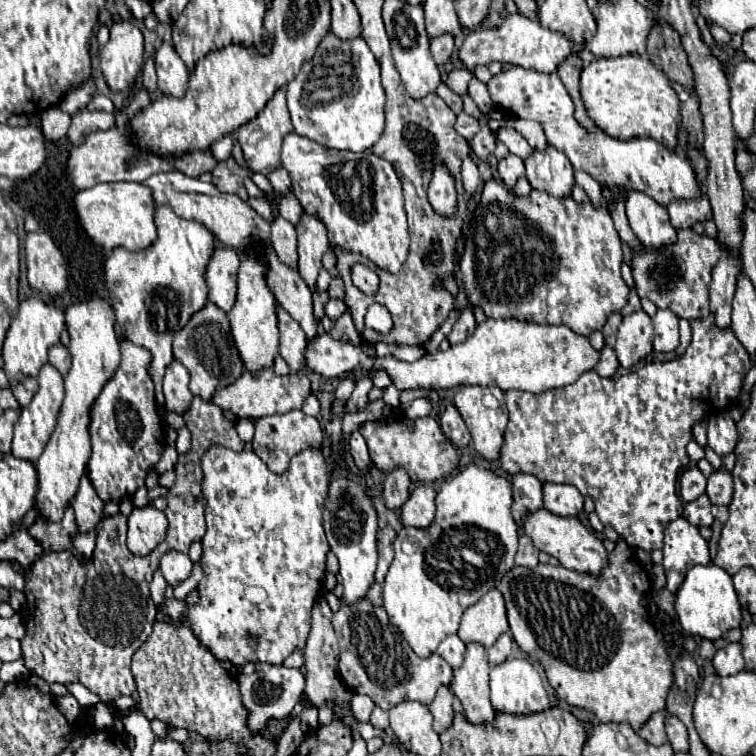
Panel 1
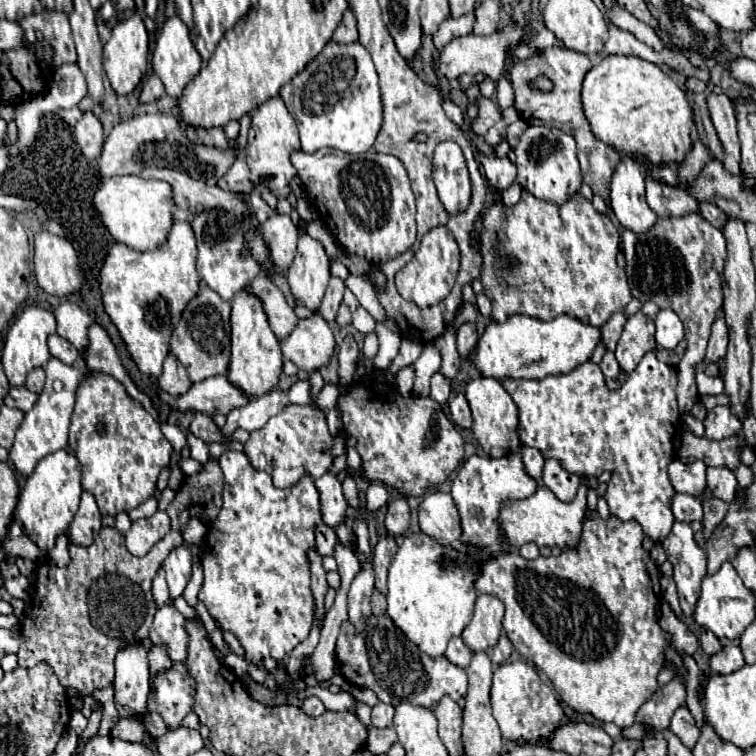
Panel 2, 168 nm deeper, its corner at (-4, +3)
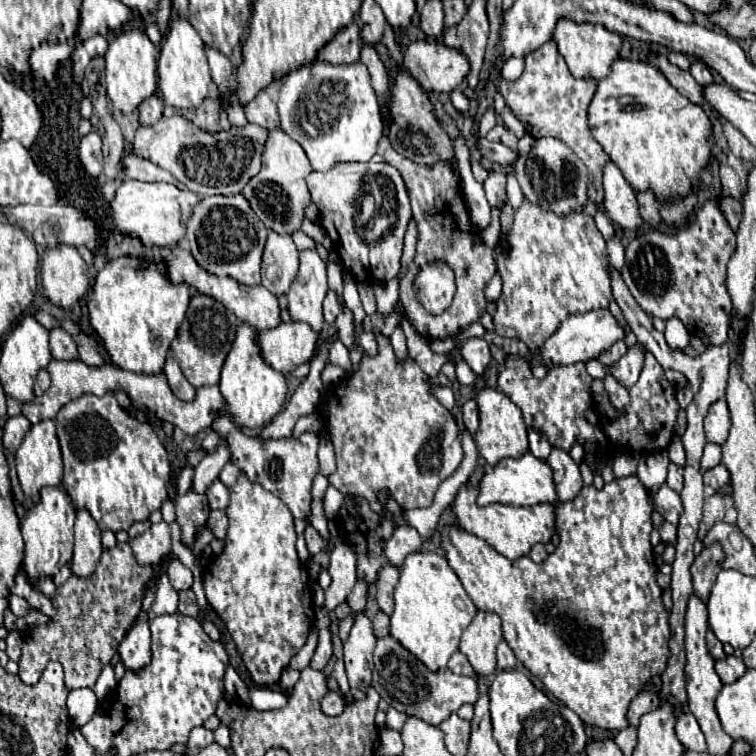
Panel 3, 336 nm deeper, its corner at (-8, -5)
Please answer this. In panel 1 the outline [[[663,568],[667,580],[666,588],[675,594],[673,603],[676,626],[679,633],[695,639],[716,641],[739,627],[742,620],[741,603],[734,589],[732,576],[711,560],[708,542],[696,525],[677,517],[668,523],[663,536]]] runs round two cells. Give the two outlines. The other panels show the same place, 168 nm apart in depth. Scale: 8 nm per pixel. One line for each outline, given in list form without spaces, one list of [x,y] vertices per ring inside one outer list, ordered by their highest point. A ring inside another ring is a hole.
[[[677,517],[675,521],[668,523],[663,536],[663,568],[667,580],[666,588],[673,594],[680,588],[681,582],[685,579],[685,574],[694,565],[709,565],[712,562],[708,542],[702,535],[696,525],[685,521],[684,517]]]
[[[713,562],[709,565],[694,565],[686,572],[685,579],[676,590],[673,607],[677,619],[675,625],[680,625],[679,633],[698,640],[722,639],[730,629],[739,627],[742,620],[742,606],[732,576]]]

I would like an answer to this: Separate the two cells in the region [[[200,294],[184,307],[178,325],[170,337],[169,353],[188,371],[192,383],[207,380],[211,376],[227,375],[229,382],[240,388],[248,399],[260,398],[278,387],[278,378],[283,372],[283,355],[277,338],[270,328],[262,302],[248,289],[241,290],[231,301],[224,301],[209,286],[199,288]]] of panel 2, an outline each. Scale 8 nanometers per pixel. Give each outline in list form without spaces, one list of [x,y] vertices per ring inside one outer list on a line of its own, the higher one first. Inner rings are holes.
[[[202,286],[199,292],[184,307],[179,323],[171,334],[169,347],[169,353],[174,354],[186,368],[192,383],[211,376],[227,375],[230,362],[231,301],[224,301],[209,286]]]
[[[248,289],[231,299],[230,362],[227,377],[248,399],[260,398],[278,387],[283,372],[283,355],[277,338],[270,328],[262,302]]]

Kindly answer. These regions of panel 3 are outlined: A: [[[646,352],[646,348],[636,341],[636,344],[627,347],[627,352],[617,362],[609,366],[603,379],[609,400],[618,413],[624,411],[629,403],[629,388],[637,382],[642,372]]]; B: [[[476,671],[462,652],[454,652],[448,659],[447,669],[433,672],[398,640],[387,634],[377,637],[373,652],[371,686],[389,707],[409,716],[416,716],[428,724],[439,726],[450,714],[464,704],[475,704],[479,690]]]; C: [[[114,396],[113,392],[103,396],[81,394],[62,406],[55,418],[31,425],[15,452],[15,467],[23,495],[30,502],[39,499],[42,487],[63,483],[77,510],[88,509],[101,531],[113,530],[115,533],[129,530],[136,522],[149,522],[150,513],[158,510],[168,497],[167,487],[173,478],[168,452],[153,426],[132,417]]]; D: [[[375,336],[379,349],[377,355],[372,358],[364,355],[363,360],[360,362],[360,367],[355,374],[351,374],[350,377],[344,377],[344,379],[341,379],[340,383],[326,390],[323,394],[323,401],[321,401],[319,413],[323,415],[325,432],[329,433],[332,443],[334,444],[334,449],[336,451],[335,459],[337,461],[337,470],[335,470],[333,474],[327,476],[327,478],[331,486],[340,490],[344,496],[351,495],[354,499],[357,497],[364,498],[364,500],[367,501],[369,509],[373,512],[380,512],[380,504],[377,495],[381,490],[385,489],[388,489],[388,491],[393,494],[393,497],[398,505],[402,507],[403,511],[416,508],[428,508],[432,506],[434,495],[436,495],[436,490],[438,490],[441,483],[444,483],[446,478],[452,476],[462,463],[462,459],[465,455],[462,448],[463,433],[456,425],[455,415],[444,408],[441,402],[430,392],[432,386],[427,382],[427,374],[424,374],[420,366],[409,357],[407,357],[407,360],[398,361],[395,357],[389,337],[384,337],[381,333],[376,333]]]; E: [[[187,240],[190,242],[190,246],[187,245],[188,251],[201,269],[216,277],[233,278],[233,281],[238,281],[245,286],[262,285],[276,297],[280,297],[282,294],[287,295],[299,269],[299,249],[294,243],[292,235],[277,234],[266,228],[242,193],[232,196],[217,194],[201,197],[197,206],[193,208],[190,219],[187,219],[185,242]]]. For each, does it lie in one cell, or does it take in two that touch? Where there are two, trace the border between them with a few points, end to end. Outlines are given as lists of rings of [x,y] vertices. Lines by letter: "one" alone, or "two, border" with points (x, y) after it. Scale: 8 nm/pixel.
A: two, border (610, 370), (618, 380), (628, 389)
B: two, border (447, 669), (455, 673), (474, 677)
C: two, border (56, 418), (56, 437), (62, 457), (61, 482)
D: one
E: two, border (269, 230), (266, 234), (260, 260), (261, 284)

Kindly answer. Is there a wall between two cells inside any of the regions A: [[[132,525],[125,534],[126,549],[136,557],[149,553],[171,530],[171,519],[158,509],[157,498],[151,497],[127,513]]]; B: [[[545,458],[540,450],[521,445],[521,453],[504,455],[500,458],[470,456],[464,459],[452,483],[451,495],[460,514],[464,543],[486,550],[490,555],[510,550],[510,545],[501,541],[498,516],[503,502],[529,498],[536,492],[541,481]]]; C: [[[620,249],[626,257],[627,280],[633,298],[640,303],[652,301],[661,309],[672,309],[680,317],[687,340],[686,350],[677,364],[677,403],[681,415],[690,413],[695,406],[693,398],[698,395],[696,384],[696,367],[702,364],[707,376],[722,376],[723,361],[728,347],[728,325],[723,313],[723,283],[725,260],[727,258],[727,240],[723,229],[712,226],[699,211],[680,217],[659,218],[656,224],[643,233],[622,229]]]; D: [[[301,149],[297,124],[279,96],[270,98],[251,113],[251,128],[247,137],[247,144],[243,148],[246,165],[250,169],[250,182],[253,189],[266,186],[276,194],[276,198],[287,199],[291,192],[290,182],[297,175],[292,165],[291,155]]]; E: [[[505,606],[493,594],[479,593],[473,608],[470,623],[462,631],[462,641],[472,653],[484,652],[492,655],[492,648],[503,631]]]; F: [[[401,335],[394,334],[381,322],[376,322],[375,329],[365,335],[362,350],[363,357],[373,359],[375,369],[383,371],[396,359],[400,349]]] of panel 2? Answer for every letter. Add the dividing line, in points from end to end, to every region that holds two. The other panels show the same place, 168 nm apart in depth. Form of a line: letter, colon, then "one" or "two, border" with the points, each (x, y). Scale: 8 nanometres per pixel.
A: two, border (157, 508), (152, 515), (140, 517), (132, 522)
B: two, border (521, 453), (520, 457), (524, 468), (539, 482)
C: two, border (722, 309), (716, 313), (711, 323), (710, 334), (703, 357), (700, 360), (701, 363)
D: one
E: one
F: two, border (373, 330), (378, 340), (378, 349), (374, 358)

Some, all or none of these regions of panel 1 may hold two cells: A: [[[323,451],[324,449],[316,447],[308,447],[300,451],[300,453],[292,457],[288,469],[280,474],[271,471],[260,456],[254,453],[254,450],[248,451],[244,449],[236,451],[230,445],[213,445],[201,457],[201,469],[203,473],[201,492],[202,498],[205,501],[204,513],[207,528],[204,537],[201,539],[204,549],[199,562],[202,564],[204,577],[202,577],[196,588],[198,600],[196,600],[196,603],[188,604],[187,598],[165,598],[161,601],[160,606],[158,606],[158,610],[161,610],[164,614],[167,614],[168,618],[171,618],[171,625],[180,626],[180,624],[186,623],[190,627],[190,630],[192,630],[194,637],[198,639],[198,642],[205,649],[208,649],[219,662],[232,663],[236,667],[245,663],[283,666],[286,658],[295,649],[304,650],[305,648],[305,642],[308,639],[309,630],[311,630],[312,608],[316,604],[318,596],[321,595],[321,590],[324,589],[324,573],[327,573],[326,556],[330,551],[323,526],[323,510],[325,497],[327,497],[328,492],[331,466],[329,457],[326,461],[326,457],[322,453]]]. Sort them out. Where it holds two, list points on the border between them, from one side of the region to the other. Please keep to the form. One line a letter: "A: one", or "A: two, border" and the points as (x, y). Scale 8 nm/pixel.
A: one

